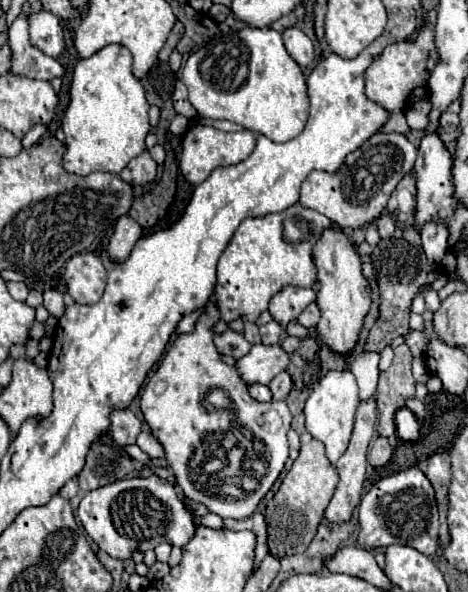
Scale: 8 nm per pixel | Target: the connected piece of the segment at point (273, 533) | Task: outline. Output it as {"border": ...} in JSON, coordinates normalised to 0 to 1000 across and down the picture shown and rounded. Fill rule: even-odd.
{"border":[[[624,655],[620,669],[611,672],[611,682],[624,696],[624,723],[641,733],[645,743],[645,757],[641,757],[641,770],[628,777],[624,791],[611,797],[598,828],[585,834],[585,841],[577,845],[573,858],[568,858],[568,889],[573,889],[573,932],[585,943],[607,943],[607,939],[624,939],[624,936],[641,936],[658,926],[658,919],[667,916],[675,892],[688,878],[692,858],[701,855],[718,814],[722,814],[722,801],[718,791],[701,780],[701,774],[692,770],[692,750],[675,740],[667,740],[658,733],[658,726],[650,723],[650,682],[658,676],[658,655]]]}

